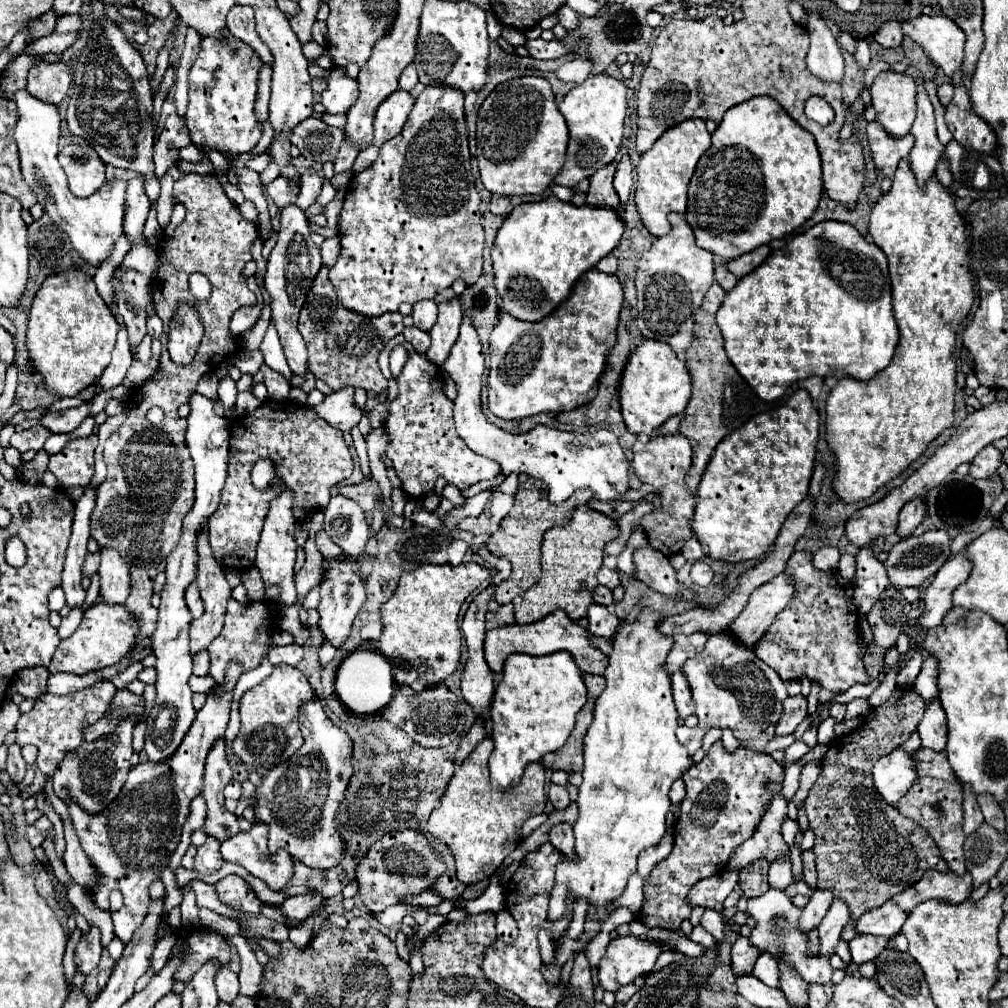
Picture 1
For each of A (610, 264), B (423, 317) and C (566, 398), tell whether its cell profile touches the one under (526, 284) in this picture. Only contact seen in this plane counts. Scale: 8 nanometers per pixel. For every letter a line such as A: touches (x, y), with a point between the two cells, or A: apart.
A: touches (602, 258)
B: apart
C: touches (553, 309)

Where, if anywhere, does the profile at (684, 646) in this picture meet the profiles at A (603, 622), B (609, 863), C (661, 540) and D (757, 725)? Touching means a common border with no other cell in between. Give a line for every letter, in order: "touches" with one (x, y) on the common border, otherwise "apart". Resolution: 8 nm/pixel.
A: apart
B: touches (667, 657)
C: apart
D: touches (696, 654)

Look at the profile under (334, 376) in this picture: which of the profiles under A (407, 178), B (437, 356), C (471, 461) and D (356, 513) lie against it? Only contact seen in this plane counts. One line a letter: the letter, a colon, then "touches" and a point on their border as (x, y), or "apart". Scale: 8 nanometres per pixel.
A: touches (349, 309)
B: apart
C: touches (380, 352)
D: apart

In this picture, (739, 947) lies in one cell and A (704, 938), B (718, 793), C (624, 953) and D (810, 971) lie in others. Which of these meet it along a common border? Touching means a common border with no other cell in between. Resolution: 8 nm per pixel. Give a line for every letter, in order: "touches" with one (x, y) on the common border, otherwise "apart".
A: apart
B: apart
C: apart
D: touches (755, 946)

